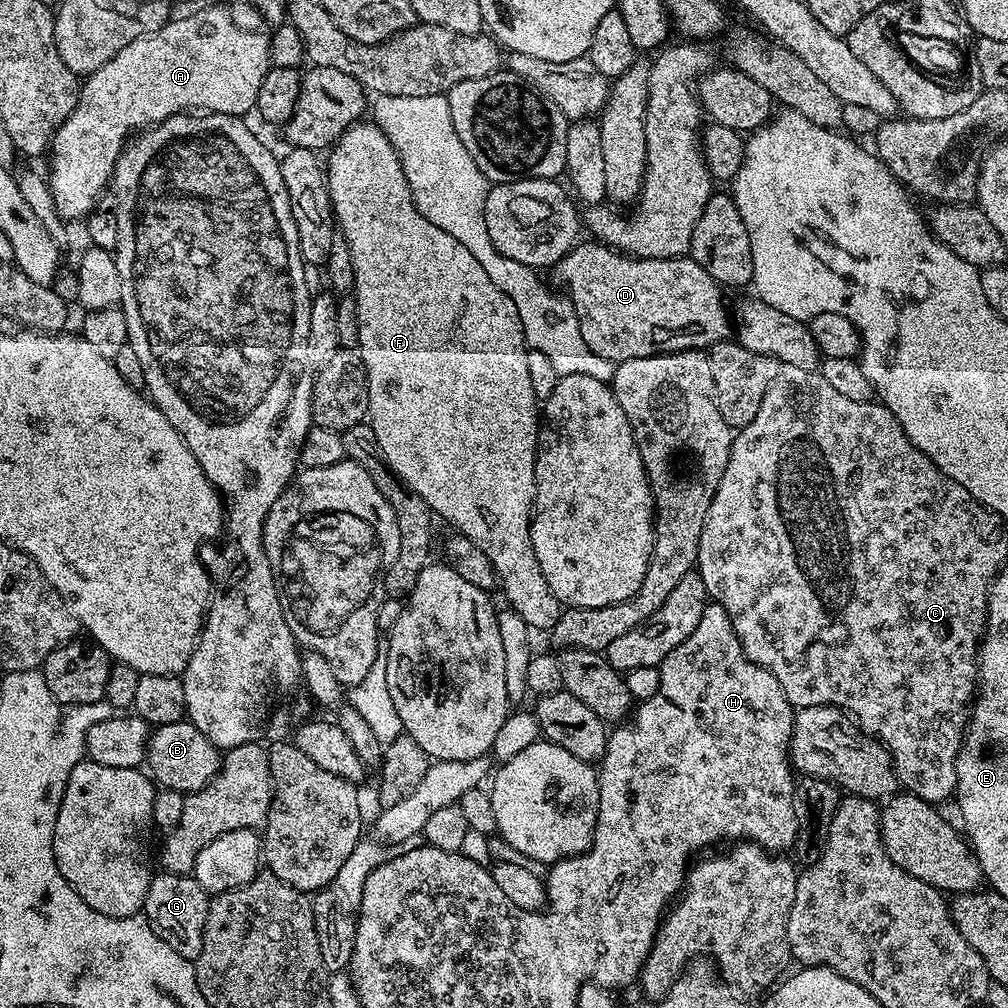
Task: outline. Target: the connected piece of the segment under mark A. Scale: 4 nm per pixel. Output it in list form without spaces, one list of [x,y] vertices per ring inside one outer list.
[[[200,8],[181,20],[169,19],[162,30],[146,34],[130,42],[130,46],[118,50],[115,58],[106,62],[106,66],[94,70],[81,83],[76,108],[52,135],[52,173],[47,173],[46,179],[61,217],[84,218],[95,209],[107,189],[104,187],[107,184],[109,187],[113,179],[120,153],[133,134],[160,124],[171,116],[192,114],[197,110],[247,117],[247,112],[251,113],[255,109],[258,86],[262,86],[262,78],[266,78],[269,67],[268,36],[251,32],[248,28],[239,28],[224,8]]]

